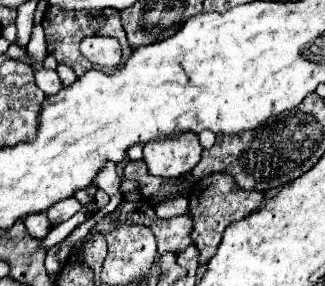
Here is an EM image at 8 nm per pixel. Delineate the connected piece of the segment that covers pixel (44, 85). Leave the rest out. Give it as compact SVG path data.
M42 68L42 70L36 72L36 84L42 88L42 92L44 92L46 96L58 94L58 92L64 88L64 84L60 82L56 70L46 70L46 68Z

